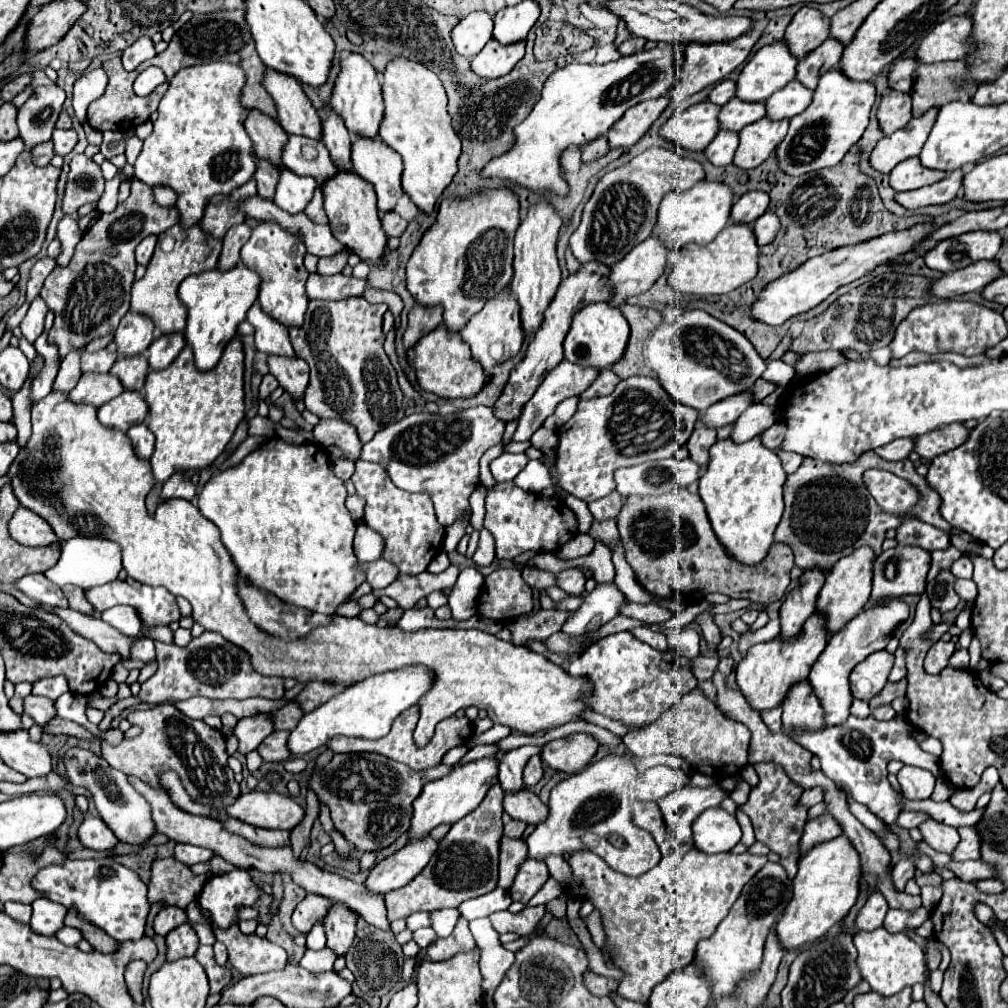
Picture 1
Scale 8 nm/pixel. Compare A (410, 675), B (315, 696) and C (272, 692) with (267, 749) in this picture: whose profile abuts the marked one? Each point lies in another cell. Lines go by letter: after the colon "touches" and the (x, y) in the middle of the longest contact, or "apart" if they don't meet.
A: touches (287, 745)
B: apart
C: apart

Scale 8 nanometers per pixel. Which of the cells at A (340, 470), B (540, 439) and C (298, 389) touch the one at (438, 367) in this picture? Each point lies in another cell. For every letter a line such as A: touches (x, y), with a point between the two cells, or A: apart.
A: apart
B: apart
C: apart

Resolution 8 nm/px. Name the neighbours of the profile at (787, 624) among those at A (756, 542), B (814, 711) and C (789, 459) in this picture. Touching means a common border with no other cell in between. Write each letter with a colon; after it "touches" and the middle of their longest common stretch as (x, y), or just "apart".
A: apart
B: apart
C: apart

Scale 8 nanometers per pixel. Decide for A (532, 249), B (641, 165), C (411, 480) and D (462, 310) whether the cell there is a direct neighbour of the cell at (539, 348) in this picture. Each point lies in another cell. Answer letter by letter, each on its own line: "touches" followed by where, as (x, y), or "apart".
A: touches (546, 309)
B: touches (597, 261)
C: touches (497, 416)
D: apart

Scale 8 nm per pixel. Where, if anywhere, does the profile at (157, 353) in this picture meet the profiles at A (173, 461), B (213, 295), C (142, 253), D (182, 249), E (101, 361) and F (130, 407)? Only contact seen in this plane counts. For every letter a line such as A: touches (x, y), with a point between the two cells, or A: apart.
A: touches (170, 363)
B: touches (184, 339)
C: apart
D: touches (169, 334)
E: apart
F: apart

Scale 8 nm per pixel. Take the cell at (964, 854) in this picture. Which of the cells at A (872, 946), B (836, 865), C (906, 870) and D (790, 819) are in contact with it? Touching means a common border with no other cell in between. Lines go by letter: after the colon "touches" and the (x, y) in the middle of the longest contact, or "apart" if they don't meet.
A: apart
B: apart
C: apart
D: apart

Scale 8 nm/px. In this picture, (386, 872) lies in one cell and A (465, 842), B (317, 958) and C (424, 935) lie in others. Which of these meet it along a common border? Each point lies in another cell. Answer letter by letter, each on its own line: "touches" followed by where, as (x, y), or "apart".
A: touches (416, 875)
B: apart
C: apart

